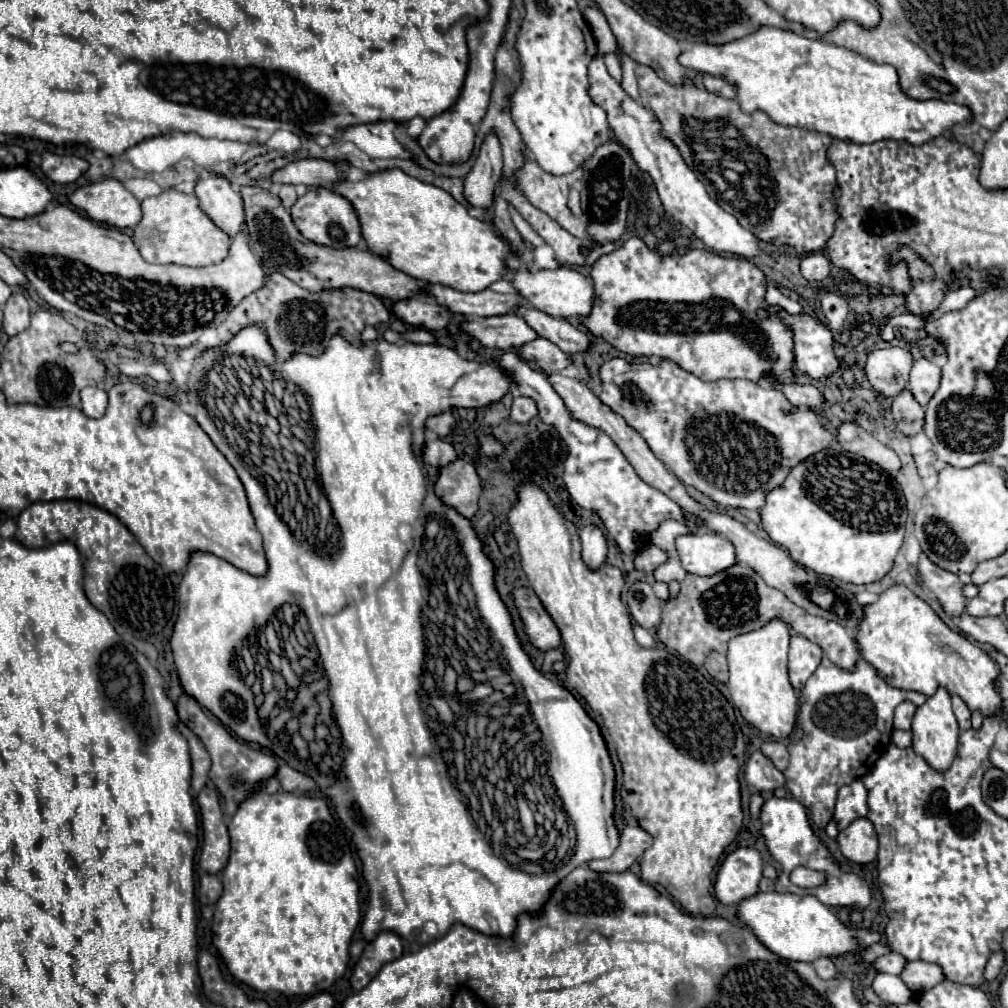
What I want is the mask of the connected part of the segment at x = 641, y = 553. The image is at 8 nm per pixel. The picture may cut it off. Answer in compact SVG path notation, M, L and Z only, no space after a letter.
M646 542L646 544L640 544L640 548L634 556L634 566L640 572L654 572L666 560L668 560L668 554L662 548L658 548L652 542Z

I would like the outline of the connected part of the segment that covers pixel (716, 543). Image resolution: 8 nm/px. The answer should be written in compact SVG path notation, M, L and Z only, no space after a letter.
M684 534L676 538L682 568L690 574L708 576L736 562L734 546L720 534Z

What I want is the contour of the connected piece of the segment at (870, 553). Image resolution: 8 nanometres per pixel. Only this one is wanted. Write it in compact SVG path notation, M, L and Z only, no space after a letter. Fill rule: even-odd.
M822 450L792 468L786 482L768 494L766 506L760 514L762 526L772 542L786 548L794 562L840 582L870 584L882 580L894 566L894 558L904 538L906 500L900 484L878 464L872 464L852 452ZM812 496L820 496L820 504Z

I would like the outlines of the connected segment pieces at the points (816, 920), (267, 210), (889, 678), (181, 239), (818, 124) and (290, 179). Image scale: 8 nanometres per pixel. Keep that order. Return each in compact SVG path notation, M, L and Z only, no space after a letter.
M758 892L752 898L740 902L738 918L746 922L754 934L780 958L814 962L822 956L834 958L844 954L862 952L868 946L880 942L880 932L864 926L844 924L826 904L814 896L796 896L780 892Z
M240 186L240 192L246 210L246 230L250 234L250 246L262 260L262 266L266 270L280 270L286 278L290 278L298 286L304 286L306 290L350 286L390 300L402 300L422 292L422 288L410 276L394 270L386 258L374 256L372 252L360 248L332 250L306 240L292 224L290 214L282 208L280 198L270 190L258 186Z
M894 584L886 592L880 594L880 598L868 606L862 608L862 618L856 628L856 638L854 638L860 656L874 666L880 678L886 680L888 686L892 688L902 688L902 690L916 690L922 692L924 696L932 696L938 686L944 686L950 694L958 694L970 710L982 710L984 716L992 714L996 706L1002 702L1002 698L996 694L992 682L998 678L998 668L994 660L970 644L962 634L952 632L938 616L936 612L922 600L918 598L908 586L904 584Z
M166 190L160 196L142 202L142 220L134 230L134 244L142 258L150 264L182 264L192 268L212 266L222 262L230 248L230 238L224 234L198 206L196 196L178 190Z
M764 26L756 34L724 46L692 44L680 54L680 64L688 70L722 76L736 84L736 100L748 114L762 110L776 124L822 132L852 144L890 138L918 146L950 130L954 124L970 120L966 106L908 98L898 86L894 66L876 64L848 48L808 40L772 26Z
M306 158L306 160L294 160L288 166L274 170L272 184L302 184L306 188L330 188L336 180L338 174L334 172L336 164L326 162L326 160L316 160L316 158Z

